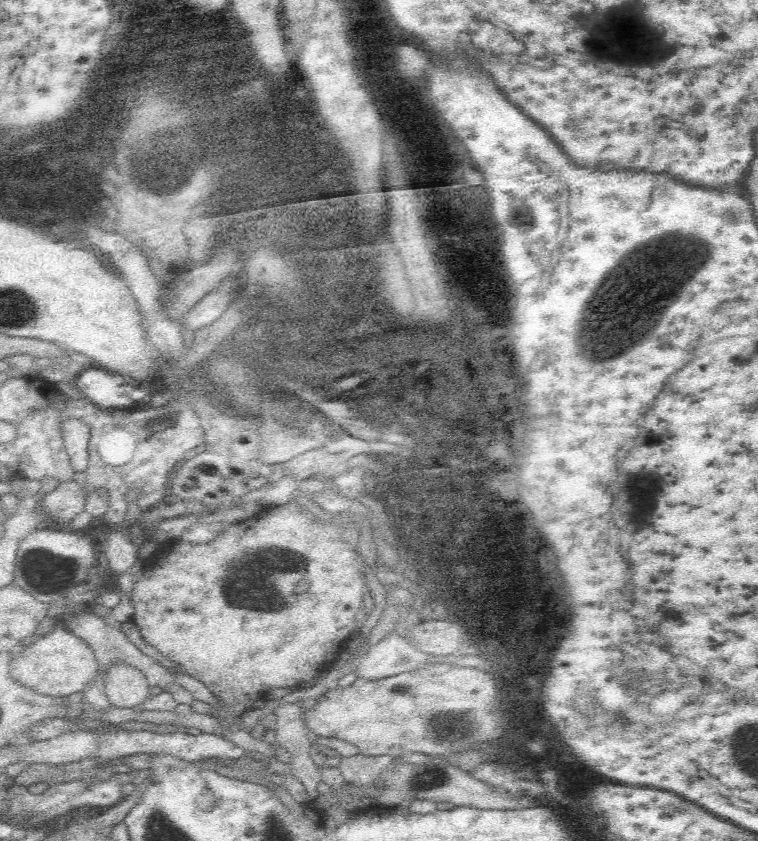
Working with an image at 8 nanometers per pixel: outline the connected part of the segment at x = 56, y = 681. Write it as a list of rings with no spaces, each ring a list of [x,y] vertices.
[[[50,628],[48,634],[34,644],[26,646],[22,656],[16,656],[10,664],[12,676],[23,684],[40,692],[56,698],[68,697],[74,692],[84,690],[90,681],[98,674],[99,664],[94,651],[73,632],[64,628]]]

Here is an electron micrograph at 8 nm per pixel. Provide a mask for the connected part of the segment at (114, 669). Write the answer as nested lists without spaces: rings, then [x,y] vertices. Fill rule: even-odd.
[[[112,662],[105,675],[105,693],[112,705],[140,709],[148,699],[151,686],[139,668],[125,662]]]

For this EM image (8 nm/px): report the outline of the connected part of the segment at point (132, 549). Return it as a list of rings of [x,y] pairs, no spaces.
[[[114,528],[114,534],[110,534],[108,542],[106,542],[106,552],[104,558],[106,564],[110,566],[112,572],[122,574],[126,570],[130,570],[134,566],[134,562],[141,560],[139,548],[132,542],[132,534],[128,534],[128,530],[118,532],[120,528]]]

